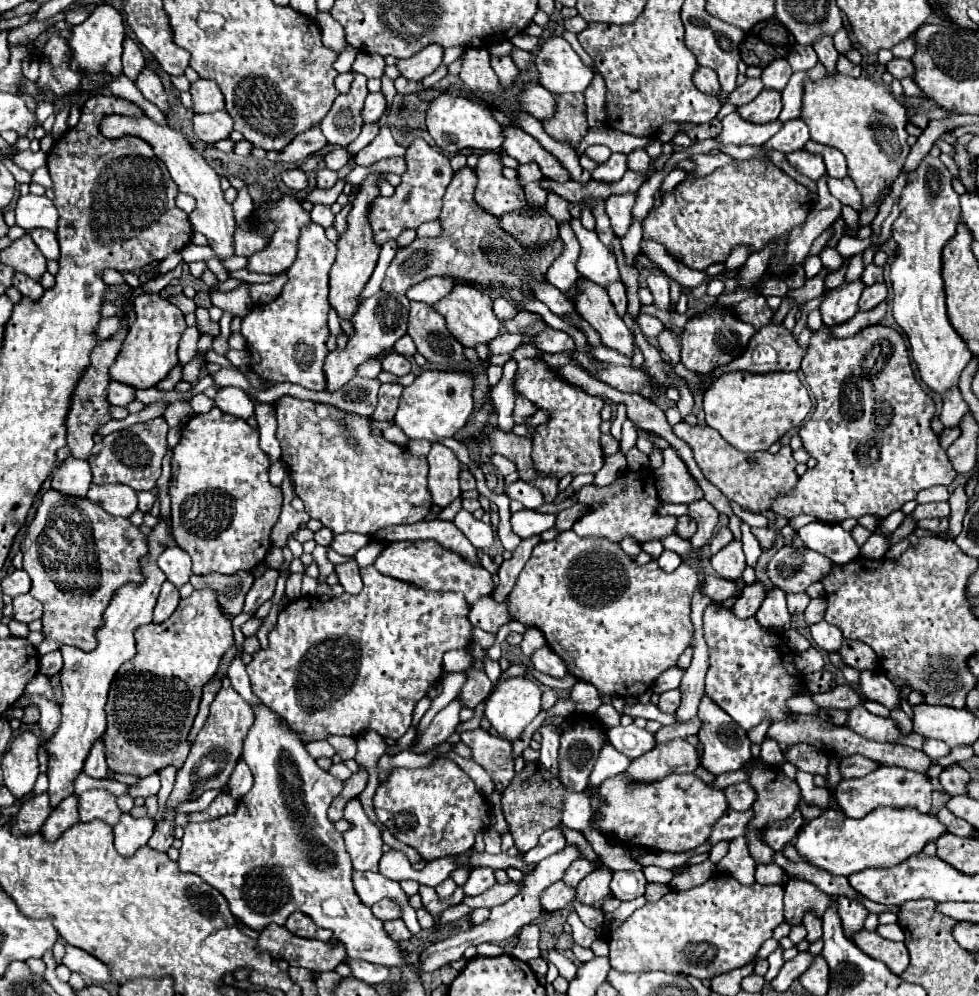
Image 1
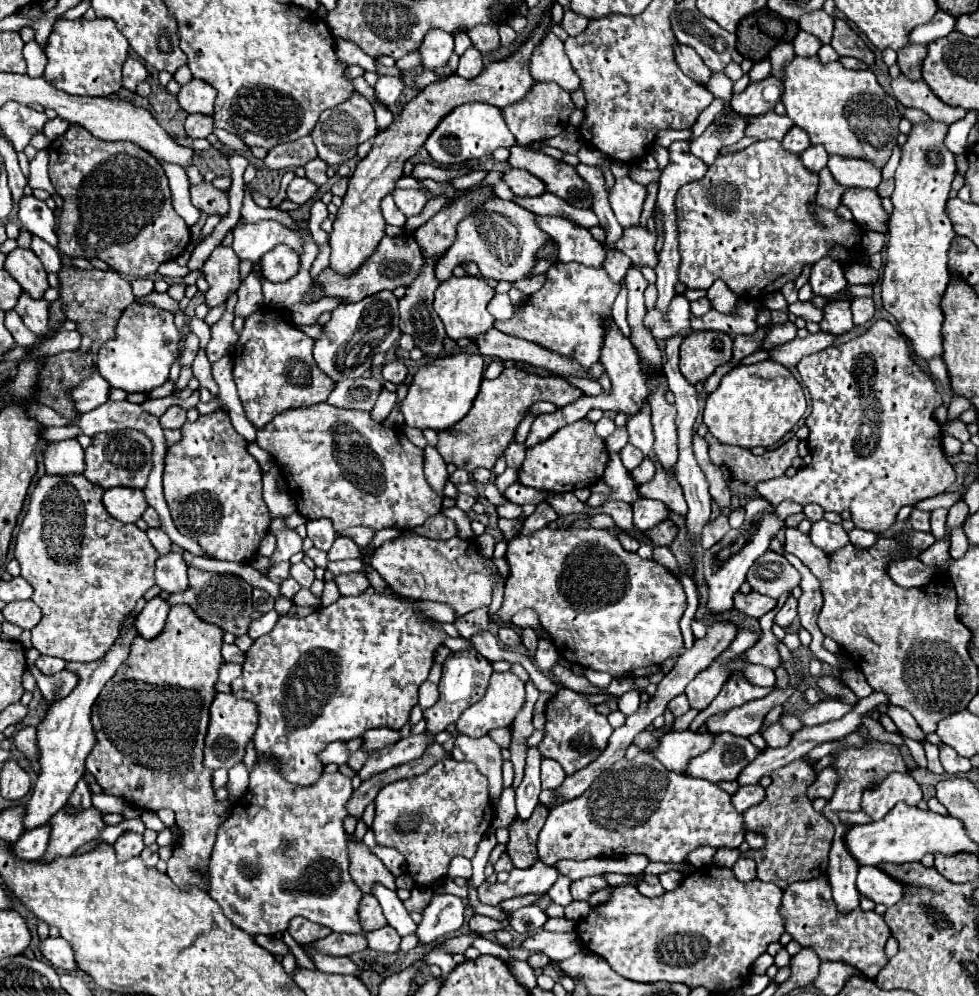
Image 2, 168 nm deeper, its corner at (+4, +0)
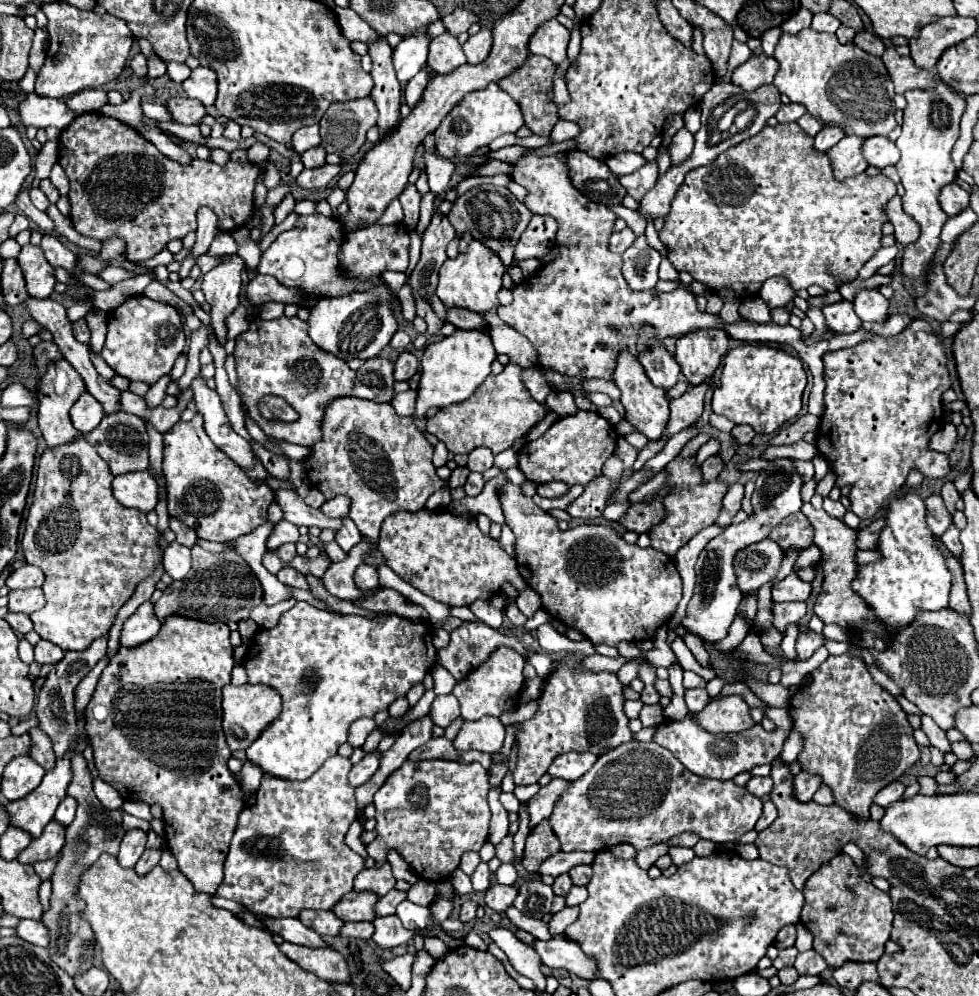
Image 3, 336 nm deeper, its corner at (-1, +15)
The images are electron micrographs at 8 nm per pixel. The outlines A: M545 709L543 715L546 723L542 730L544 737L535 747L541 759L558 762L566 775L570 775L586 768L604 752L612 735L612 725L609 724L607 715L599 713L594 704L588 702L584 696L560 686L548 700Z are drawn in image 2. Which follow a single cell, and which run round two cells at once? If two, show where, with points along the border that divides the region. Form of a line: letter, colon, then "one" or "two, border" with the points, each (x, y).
A: one

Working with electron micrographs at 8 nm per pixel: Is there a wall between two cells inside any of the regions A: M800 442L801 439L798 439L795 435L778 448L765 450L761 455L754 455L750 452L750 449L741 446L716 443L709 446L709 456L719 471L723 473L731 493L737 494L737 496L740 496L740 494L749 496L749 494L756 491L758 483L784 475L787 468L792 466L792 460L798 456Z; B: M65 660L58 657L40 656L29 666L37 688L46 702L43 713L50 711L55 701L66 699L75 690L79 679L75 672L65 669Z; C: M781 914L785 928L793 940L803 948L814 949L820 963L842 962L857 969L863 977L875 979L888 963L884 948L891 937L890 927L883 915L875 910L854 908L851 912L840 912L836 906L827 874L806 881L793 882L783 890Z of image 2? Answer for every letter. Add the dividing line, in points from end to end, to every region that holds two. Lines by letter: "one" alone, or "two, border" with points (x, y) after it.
A: one
B: two, border (33, 664), (41, 673), (45, 674), (55, 673), (62, 668), (64, 669)
C: one

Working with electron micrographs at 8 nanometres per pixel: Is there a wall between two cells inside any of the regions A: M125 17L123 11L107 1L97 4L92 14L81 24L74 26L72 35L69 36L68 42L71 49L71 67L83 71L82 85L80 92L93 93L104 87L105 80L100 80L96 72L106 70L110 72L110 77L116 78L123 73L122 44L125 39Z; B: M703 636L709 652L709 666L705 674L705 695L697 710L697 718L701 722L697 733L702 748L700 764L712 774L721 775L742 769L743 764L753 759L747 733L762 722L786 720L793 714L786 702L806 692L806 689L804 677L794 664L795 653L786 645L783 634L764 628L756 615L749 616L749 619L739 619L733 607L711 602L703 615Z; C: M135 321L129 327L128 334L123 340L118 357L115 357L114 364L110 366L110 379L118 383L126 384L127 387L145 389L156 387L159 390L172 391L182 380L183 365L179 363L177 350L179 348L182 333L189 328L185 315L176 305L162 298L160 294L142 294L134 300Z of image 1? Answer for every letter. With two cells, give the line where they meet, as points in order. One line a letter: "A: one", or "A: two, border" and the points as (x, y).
A: one
B: two, border (705, 695), (711, 698), (746, 733)
C: two, border (178, 362), (167, 375), (156, 386)

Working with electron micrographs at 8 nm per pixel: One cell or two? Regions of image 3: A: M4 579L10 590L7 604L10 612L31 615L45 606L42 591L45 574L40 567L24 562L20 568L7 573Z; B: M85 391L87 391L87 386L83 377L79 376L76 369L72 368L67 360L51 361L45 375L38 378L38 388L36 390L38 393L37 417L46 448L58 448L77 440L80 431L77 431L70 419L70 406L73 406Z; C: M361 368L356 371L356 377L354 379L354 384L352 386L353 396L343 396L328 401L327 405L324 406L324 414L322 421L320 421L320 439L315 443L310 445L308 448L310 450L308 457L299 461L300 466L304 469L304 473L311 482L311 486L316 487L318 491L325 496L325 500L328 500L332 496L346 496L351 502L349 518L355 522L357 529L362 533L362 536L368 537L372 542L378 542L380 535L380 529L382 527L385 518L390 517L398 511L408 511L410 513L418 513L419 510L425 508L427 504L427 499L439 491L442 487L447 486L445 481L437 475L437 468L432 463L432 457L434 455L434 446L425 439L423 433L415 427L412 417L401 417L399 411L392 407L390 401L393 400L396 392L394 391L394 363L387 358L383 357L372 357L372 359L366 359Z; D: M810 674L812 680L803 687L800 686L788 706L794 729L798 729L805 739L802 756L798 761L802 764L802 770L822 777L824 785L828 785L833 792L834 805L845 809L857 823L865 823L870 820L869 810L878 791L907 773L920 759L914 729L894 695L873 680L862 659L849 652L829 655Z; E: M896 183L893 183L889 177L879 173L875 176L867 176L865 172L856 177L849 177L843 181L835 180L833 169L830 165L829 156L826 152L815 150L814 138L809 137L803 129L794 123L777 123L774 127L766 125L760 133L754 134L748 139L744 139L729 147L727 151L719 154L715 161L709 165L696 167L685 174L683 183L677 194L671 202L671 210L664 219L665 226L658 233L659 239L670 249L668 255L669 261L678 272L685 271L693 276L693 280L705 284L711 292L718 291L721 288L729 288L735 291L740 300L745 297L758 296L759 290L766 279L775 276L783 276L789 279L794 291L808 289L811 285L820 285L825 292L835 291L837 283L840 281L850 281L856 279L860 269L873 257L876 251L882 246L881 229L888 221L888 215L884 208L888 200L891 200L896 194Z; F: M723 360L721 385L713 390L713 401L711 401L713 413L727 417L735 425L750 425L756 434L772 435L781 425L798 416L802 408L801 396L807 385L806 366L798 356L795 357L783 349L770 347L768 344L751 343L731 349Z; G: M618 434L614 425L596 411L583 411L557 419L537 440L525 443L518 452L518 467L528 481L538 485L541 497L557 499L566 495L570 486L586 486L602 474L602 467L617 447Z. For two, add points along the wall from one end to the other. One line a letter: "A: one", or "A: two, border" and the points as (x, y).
A: two, border (41, 588), (31, 587), (10, 590)
B: one
C: two, border (353, 396), (371, 398), (378, 402), (389, 402)
D: one
E: one
F: one
G: two, border (538, 486), (541, 483), (553, 480), (561, 480), (569, 486)

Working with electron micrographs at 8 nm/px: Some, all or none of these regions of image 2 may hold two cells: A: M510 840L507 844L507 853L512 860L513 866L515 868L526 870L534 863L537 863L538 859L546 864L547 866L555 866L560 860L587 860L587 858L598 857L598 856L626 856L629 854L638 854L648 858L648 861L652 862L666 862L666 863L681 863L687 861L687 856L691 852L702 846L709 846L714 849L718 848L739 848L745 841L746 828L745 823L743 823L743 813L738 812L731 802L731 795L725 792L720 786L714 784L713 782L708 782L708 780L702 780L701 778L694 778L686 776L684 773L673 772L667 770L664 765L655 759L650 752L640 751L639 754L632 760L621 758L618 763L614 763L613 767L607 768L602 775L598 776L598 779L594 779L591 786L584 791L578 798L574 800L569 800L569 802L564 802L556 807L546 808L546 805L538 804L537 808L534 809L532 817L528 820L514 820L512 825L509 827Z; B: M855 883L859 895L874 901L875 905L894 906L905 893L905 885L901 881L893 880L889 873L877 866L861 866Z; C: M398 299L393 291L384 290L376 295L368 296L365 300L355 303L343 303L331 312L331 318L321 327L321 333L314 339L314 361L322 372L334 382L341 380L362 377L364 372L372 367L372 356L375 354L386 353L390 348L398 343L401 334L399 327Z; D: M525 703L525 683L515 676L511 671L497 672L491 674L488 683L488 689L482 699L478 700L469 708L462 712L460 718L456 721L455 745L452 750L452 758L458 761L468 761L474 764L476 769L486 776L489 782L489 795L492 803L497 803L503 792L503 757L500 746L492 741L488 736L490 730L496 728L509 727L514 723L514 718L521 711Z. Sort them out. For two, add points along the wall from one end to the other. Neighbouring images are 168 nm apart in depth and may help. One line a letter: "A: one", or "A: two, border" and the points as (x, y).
A: two, border (550, 810), (537, 836), (536, 848), (539, 858)
B: one
C: one
D: two, border (456, 734), (464, 733), (471, 737), (487, 735)

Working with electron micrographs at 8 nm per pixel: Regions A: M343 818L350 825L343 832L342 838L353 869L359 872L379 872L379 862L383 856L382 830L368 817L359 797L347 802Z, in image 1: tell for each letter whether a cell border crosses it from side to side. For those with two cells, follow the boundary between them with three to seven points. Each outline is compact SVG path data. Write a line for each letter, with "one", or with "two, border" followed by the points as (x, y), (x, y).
A: one

